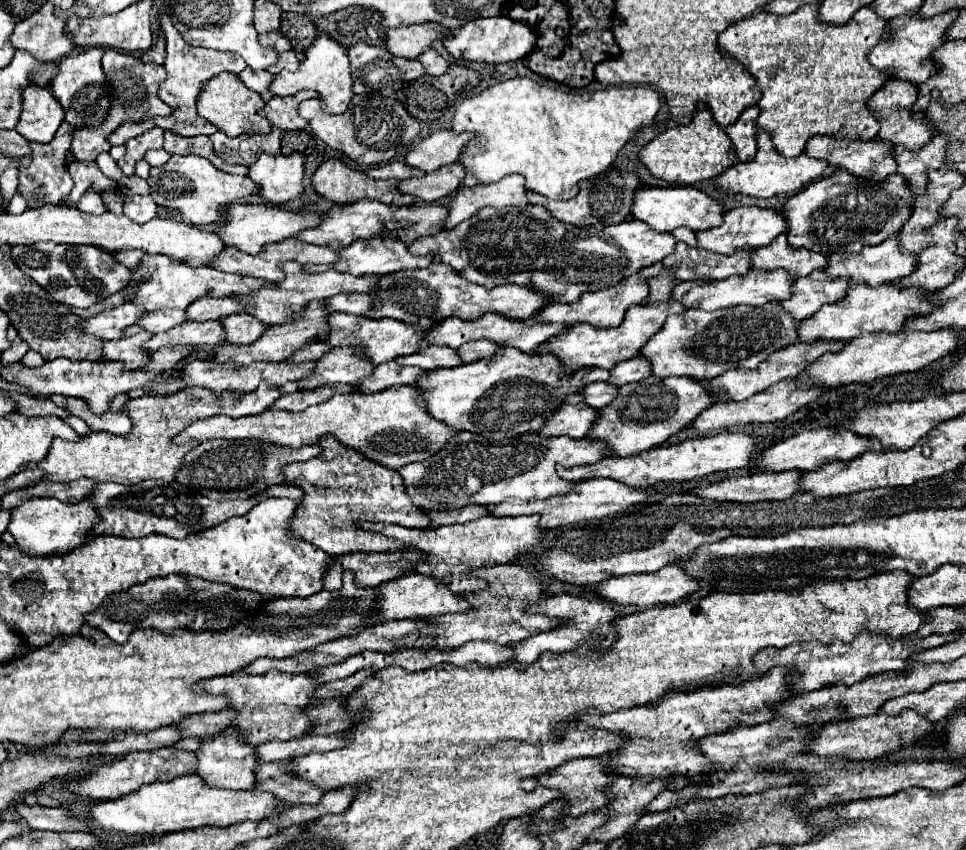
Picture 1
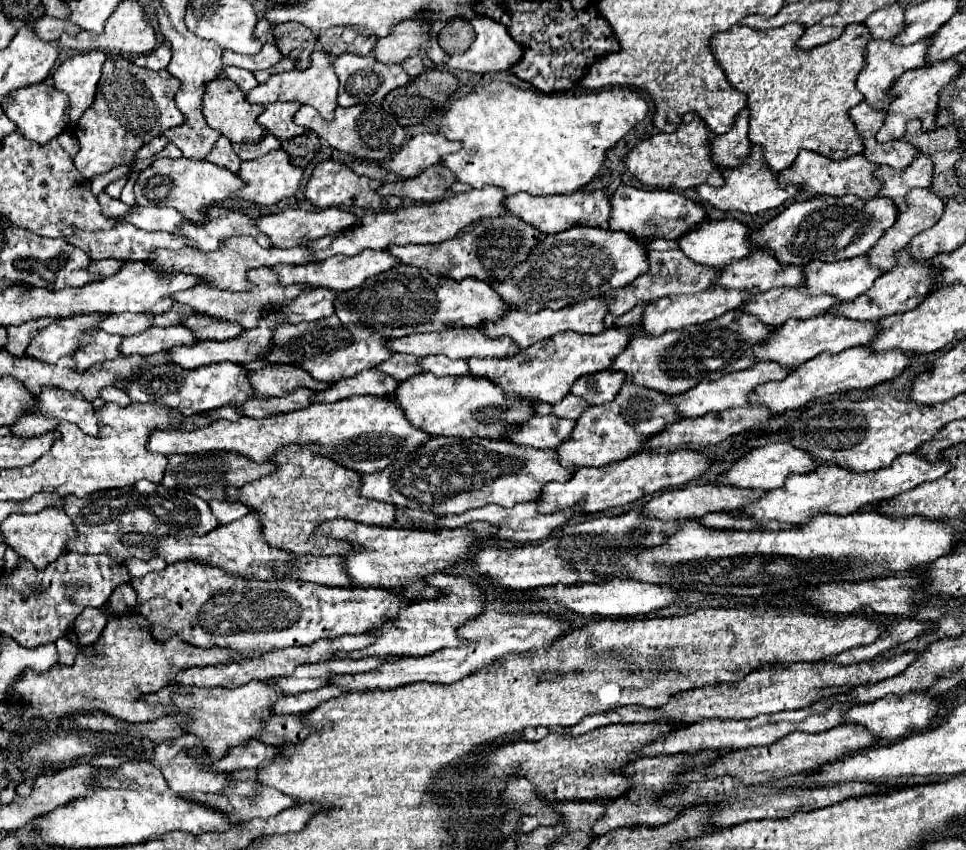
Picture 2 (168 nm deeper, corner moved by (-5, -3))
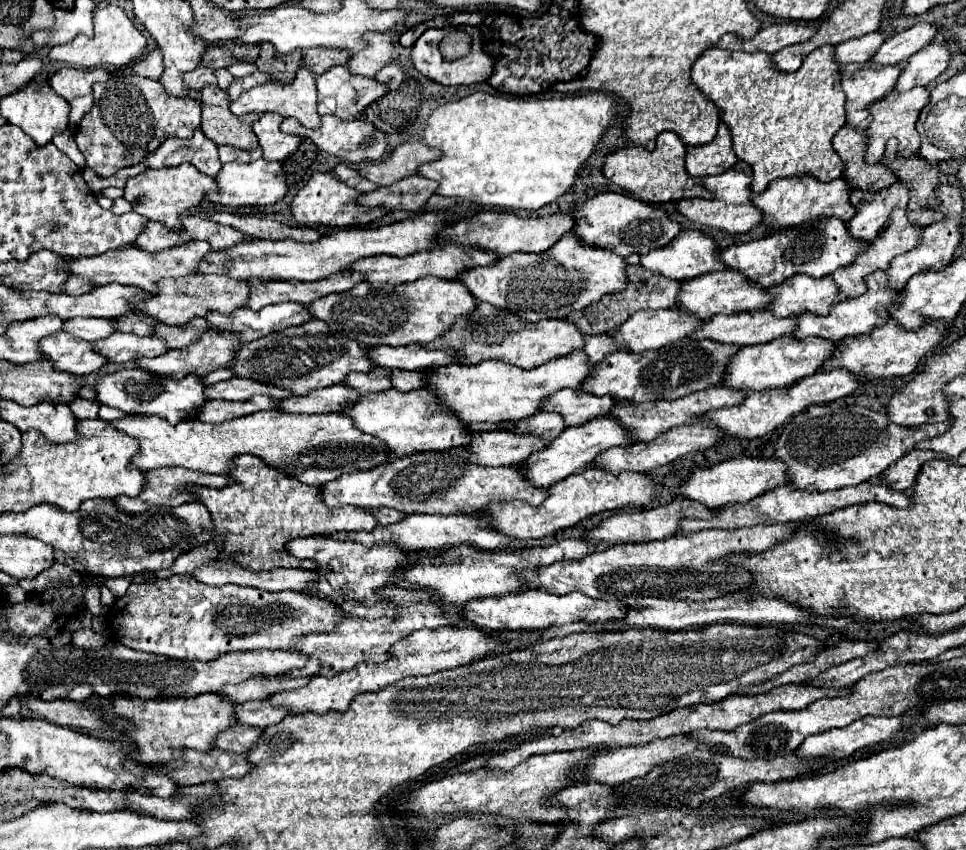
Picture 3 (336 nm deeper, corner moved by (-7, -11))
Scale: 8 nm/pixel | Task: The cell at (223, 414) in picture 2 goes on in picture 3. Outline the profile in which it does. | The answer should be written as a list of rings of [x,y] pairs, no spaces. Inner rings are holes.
[[[101,405],[98,412],[98,417],[108,422],[121,419],[125,417],[125,413],[119,409]]]

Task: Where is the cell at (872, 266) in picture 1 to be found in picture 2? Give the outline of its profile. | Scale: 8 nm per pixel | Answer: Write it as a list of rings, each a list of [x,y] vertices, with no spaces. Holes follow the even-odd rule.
[[[854,257],[836,263],[808,263],[802,267],[804,289],[808,295],[832,295],[840,301],[854,301],[858,295],[868,291],[882,275],[880,269],[872,267],[866,257]]]

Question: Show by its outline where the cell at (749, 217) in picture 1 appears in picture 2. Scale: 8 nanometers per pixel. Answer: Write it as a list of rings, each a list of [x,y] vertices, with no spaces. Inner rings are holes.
[[[724,219],[724,221],[702,221],[698,223],[698,227],[694,227],[692,231],[688,231],[688,235],[682,235],[678,239],[680,249],[684,251],[684,255],[688,259],[692,259],[694,263],[700,265],[708,265],[708,267],[716,267],[722,269],[728,263],[746,257],[752,247],[750,247],[750,235],[748,235],[748,227],[734,221],[734,219]]]

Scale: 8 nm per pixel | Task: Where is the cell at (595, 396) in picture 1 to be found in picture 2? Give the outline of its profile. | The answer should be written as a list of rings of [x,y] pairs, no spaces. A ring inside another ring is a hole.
[[[568,393],[560,403],[556,403],[552,407],[552,413],[558,415],[560,419],[578,419],[584,409],[588,409],[588,403],[584,399],[580,399],[580,397]]]

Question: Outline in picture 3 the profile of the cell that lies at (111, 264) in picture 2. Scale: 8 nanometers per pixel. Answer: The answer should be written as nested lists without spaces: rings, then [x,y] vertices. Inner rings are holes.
[[[70,275],[68,277],[68,283],[66,283],[66,293],[68,295],[84,295],[92,289],[94,289],[94,285],[88,279],[84,279],[80,275]]]

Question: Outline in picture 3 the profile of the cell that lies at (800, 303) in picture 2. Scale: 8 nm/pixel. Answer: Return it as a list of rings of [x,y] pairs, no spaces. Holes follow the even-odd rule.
[[[760,309],[750,313],[714,315],[696,331],[694,339],[714,339],[734,345],[768,343],[780,335],[790,335],[796,329],[796,317],[774,317],[772,311]]]

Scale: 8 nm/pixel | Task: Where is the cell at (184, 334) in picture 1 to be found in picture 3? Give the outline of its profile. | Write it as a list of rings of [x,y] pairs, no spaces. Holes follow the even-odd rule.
[[[116,333],[110,335],[108,339],[92,343],[96,351],[102,355],[108,355],[114,363],[128,363],[136,361],[140,357],[158,357],[168,351],[168,345],[164,339],[158,339],[156,335],[152,337],[138,337],[130,333]]]

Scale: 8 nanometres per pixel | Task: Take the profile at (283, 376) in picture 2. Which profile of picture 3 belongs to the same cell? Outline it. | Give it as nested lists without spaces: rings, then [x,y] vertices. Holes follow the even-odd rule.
[[[232,377],[228,381],[220,381],[216,385],[208,385],[206,391],[208,399],[226,399],[226,401],[244,401],[250,399],[252,395],[272,395],[276,399],[290,397],[292,391],[276,387],[276,385],[266,385],[266,383],[256,383],[254,379],[244,379],[244,377]]]

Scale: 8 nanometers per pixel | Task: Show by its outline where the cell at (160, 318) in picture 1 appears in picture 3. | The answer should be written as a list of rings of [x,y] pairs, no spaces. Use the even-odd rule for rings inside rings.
[[[68,319],[64,331],[84,341],[100,341],[116,333],[116,325],[110,319]]]

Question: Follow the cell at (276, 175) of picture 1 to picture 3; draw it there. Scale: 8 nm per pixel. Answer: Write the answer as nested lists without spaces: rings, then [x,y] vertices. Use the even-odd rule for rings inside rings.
[[[258,159],[254,163],[226,163],[222,165],[220,173],[216,175],[218,183],[218,193],[210,193],[208,199],[226,207],[242,207],[242,205],[254,205],[254,207],[264,207],[264,205],[274,205],[284,195],[288,193],[288,183],[286,183],[286,173],[282,169],[282,163],[278,161],[266,161]]]

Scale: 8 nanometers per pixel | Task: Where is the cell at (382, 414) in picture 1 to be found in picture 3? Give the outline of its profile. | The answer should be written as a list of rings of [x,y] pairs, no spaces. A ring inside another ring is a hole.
[[[260,411],[218,425],[208,425],[198,419],[188,423],[170,425],[158,415],[128,415],[126,419],[112,421],[112,427],[124,429],[124,433],[140,439],[140,453],[134,455],[132,465],[150,471],[160,467],[186,467],[202,473],[226,475],[234,467],[234,457],[242,453],[258,455],[268,465],[300,479],[308,485],[324,485],[340,475],[354,471],[368,471],[390,461],[390,449],[378,437],[356,429],[354,421],[346,413],[284,413],[284,411]]]

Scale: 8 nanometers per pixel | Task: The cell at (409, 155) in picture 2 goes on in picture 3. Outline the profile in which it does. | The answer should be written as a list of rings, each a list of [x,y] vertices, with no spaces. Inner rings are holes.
[[[412,141],[398,145],[390,155],[386,155],[380,163],[370,163],[360,169],[360,175],[370,179],[372,183],[386,187],[392,185],[404,177],[416,175],[416,171],[424,163],[432,163],[440,159],[442,153],[436,147],[428,147],[426,143]]]

